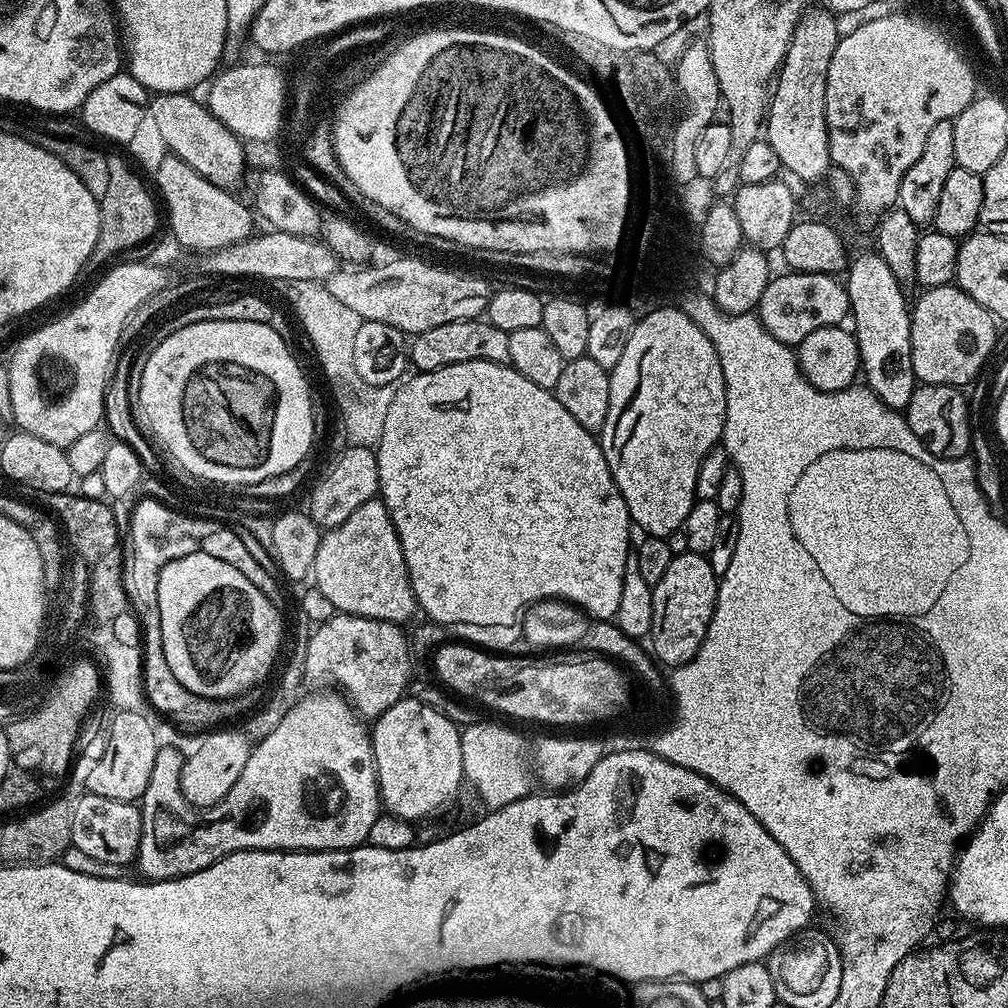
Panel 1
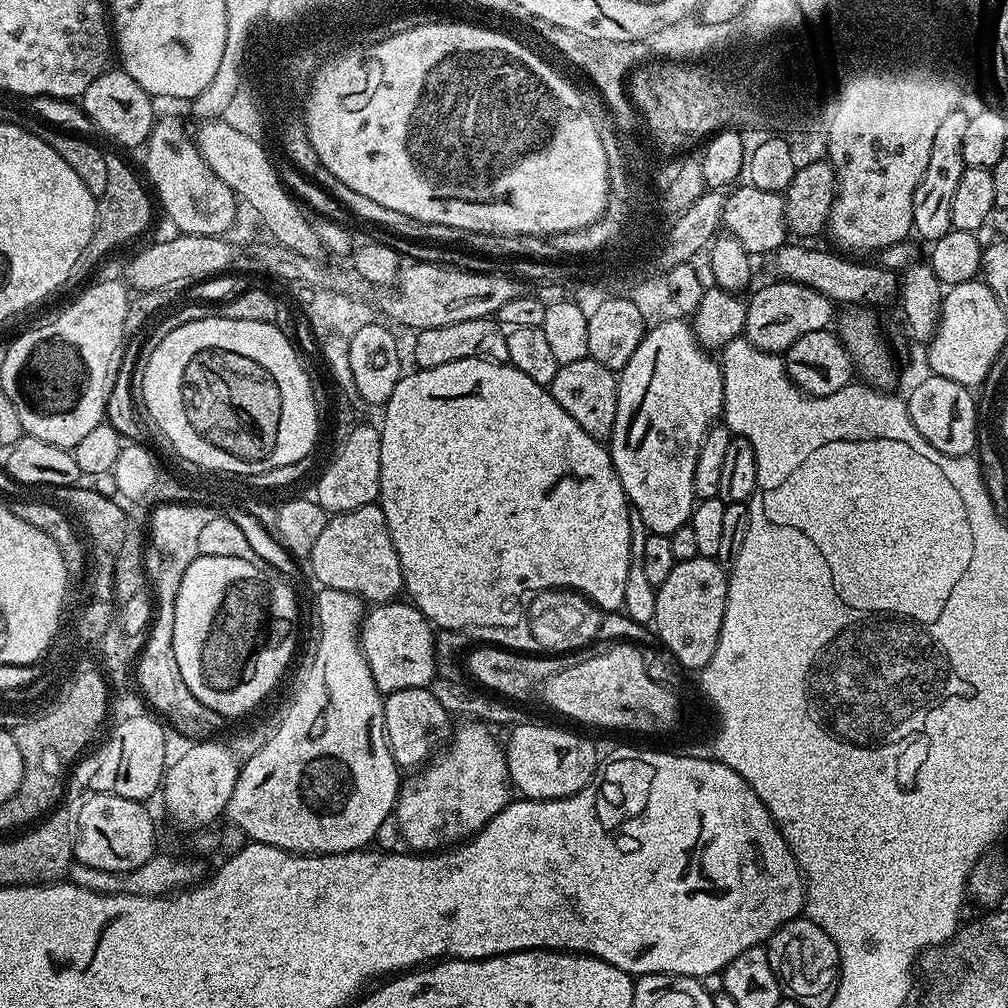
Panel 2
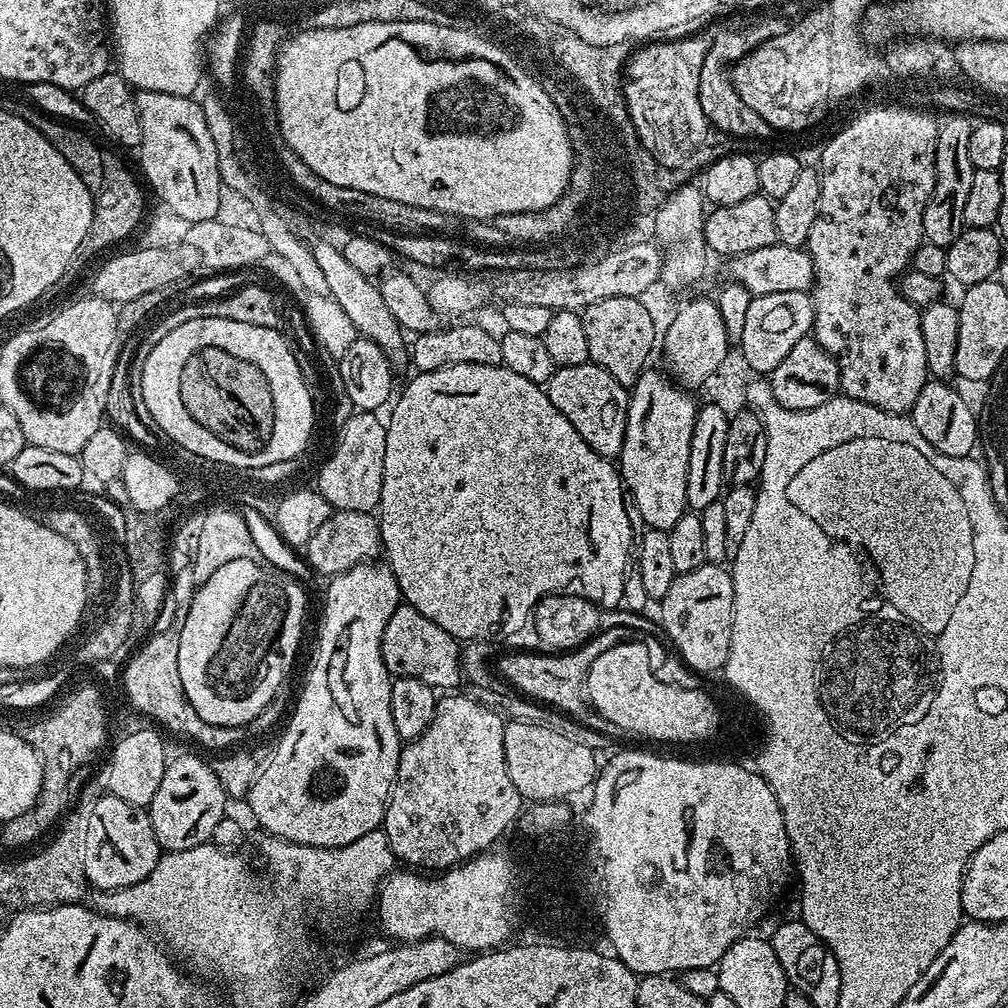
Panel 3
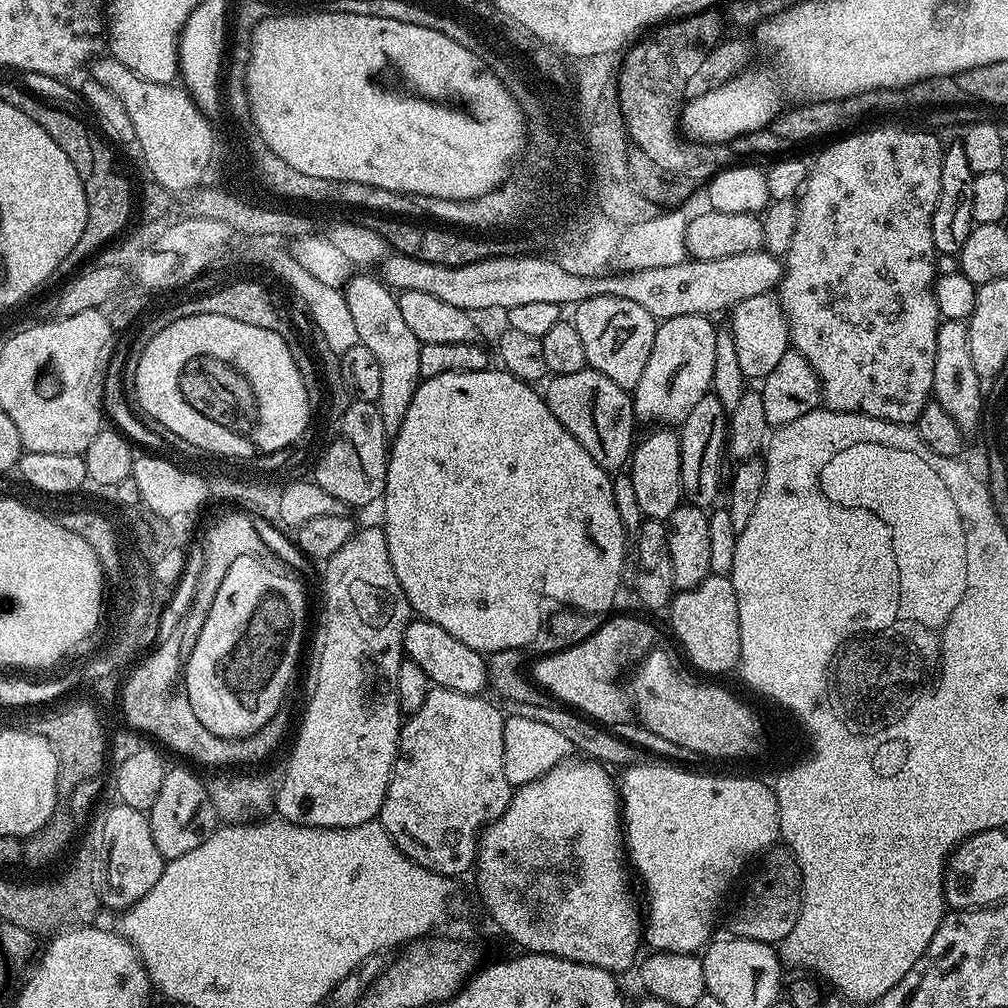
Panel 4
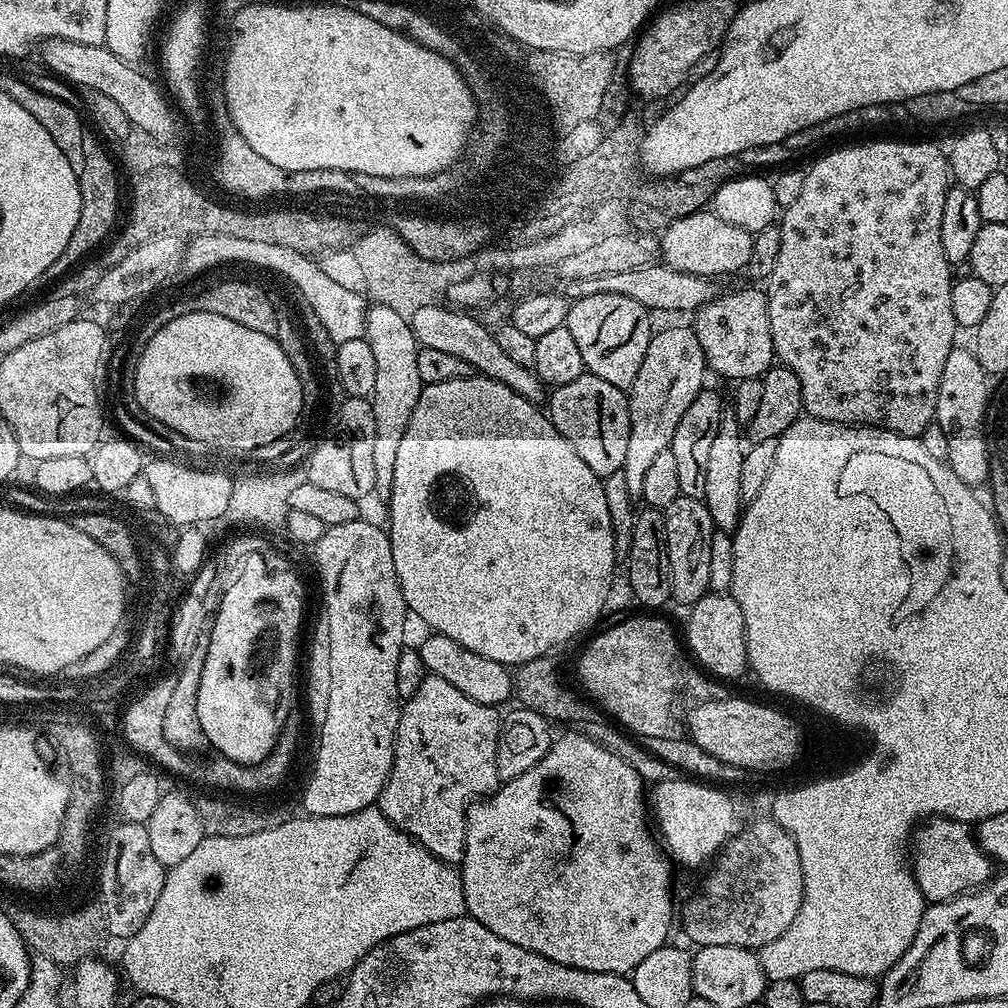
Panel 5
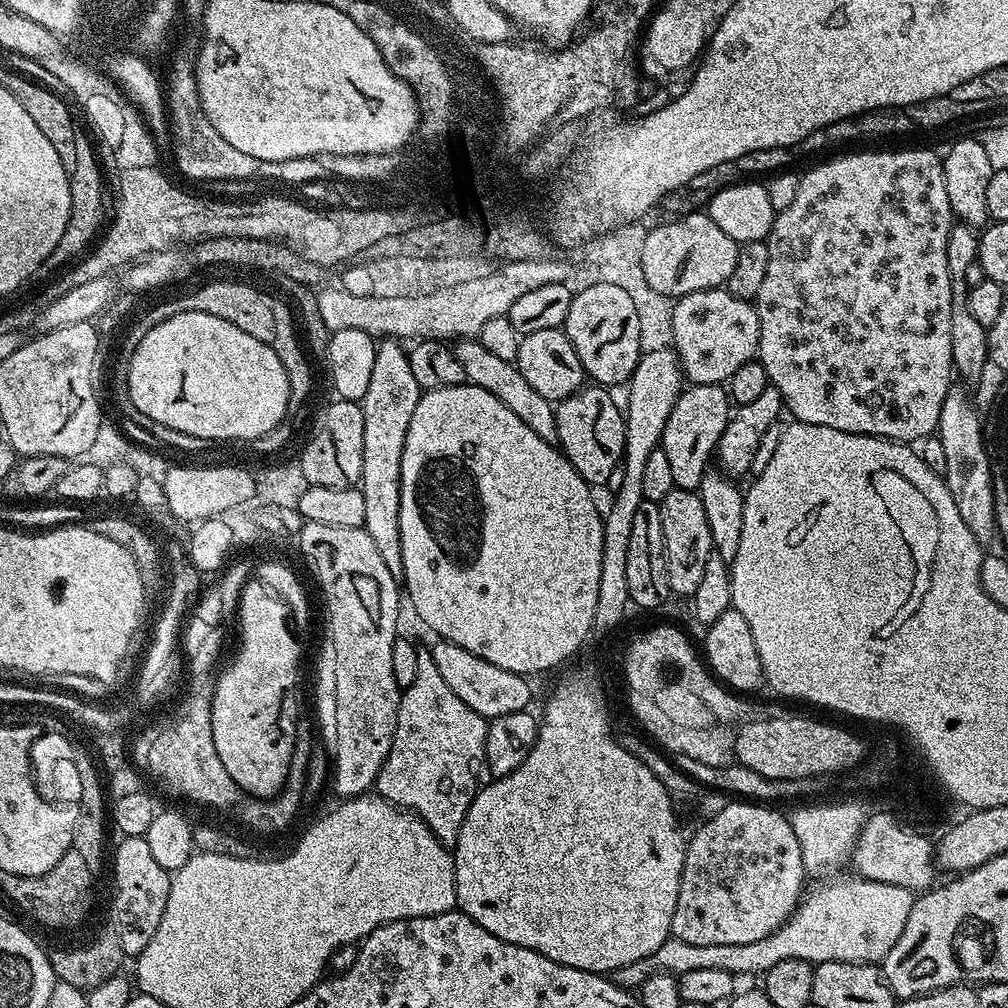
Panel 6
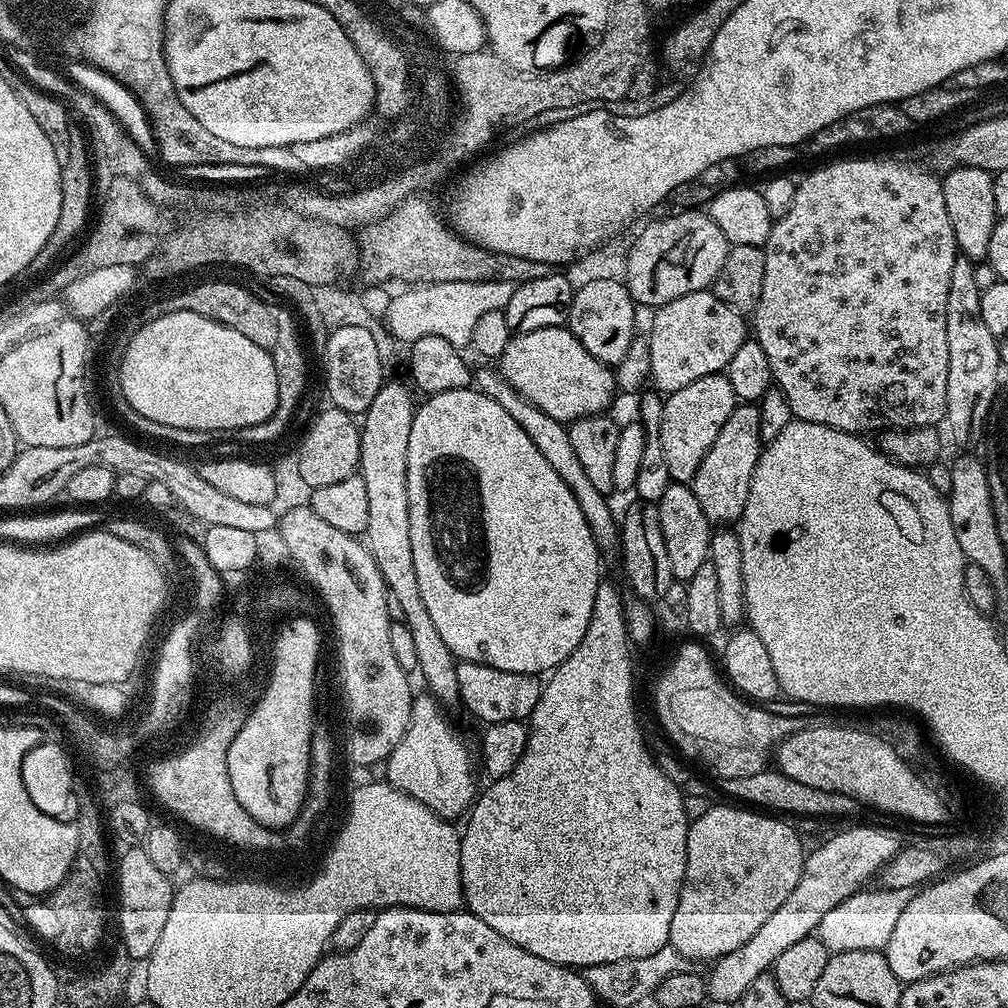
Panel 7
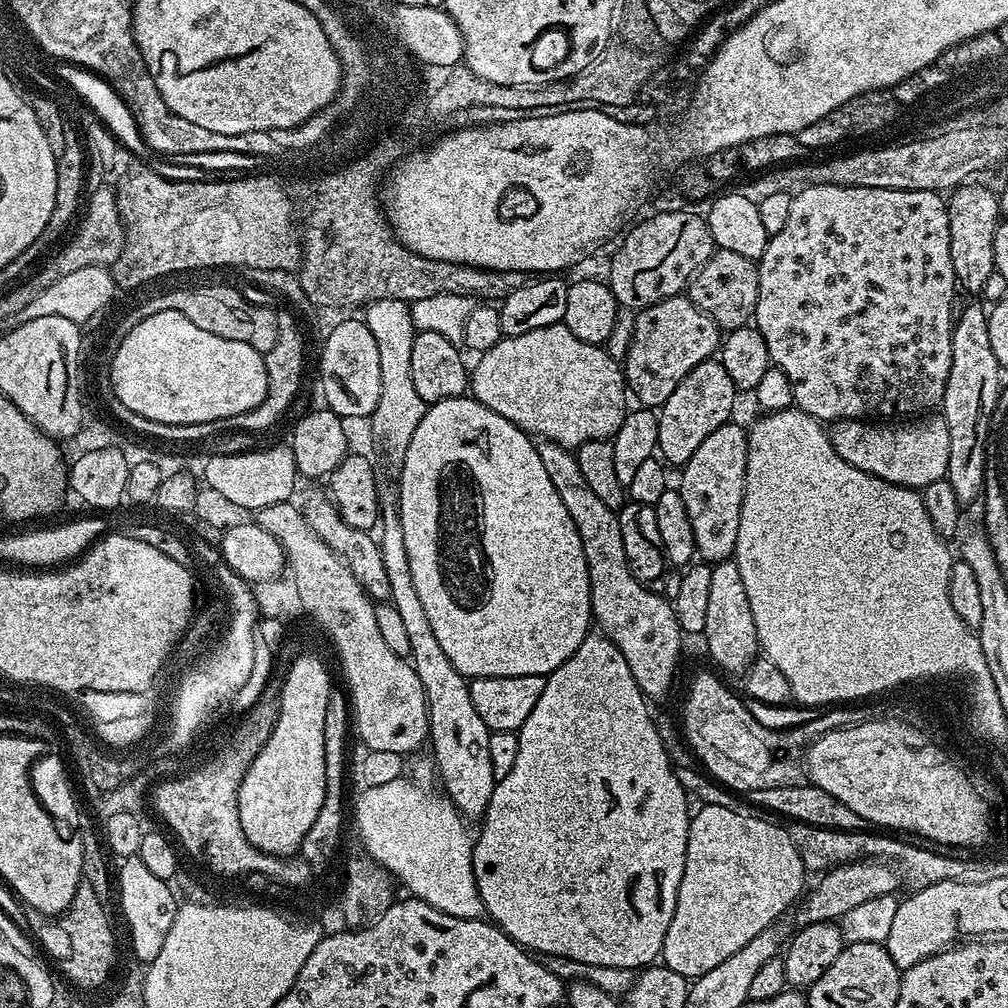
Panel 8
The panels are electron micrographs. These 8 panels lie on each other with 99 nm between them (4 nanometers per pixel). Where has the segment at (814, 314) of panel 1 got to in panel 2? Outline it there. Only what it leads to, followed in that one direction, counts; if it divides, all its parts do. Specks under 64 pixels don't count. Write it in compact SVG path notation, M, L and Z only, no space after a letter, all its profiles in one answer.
M789 280L775 283L758 289L752 300L747 301L748 313L743 335L762 350L784 354L790 346L794 346L794 342L798 342L798 338L802 338L802 334L810 334L831 325L834 301L805 284L795 284Z

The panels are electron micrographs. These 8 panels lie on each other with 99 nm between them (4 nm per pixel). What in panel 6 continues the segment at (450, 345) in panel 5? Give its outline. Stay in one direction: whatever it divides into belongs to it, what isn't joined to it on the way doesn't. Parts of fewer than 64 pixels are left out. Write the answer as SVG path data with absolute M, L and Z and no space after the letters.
M476 338L457 339L454 351L458 362L462 362L462 370L466 370L467 383L477 384L482 390L490 390L490 394L494 394L502 406L514 410L514 414L518 414L518 418L522 418L522 422L526 422L526 426L530 426L538 438L551 442L556 440L556 410L553 401L542 398L542 394L538 394L538 390L534 390L534 386L522 378L513 361L496 357Z

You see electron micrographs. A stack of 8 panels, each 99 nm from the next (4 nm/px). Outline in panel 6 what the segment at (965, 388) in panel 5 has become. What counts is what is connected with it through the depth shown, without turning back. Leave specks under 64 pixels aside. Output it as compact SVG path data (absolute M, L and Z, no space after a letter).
M954 386L946 394L946 402L942 402L940 427L938 435L946 453L946 474L944 483L948 485L950 494L962 514L966 526L970 526L970 534L988 546L996 532L996 507L994 506L994 485L992 483L991 462L987 456L987 446L984 445L984 426L982 416L976 413L972 400L960 389Z

